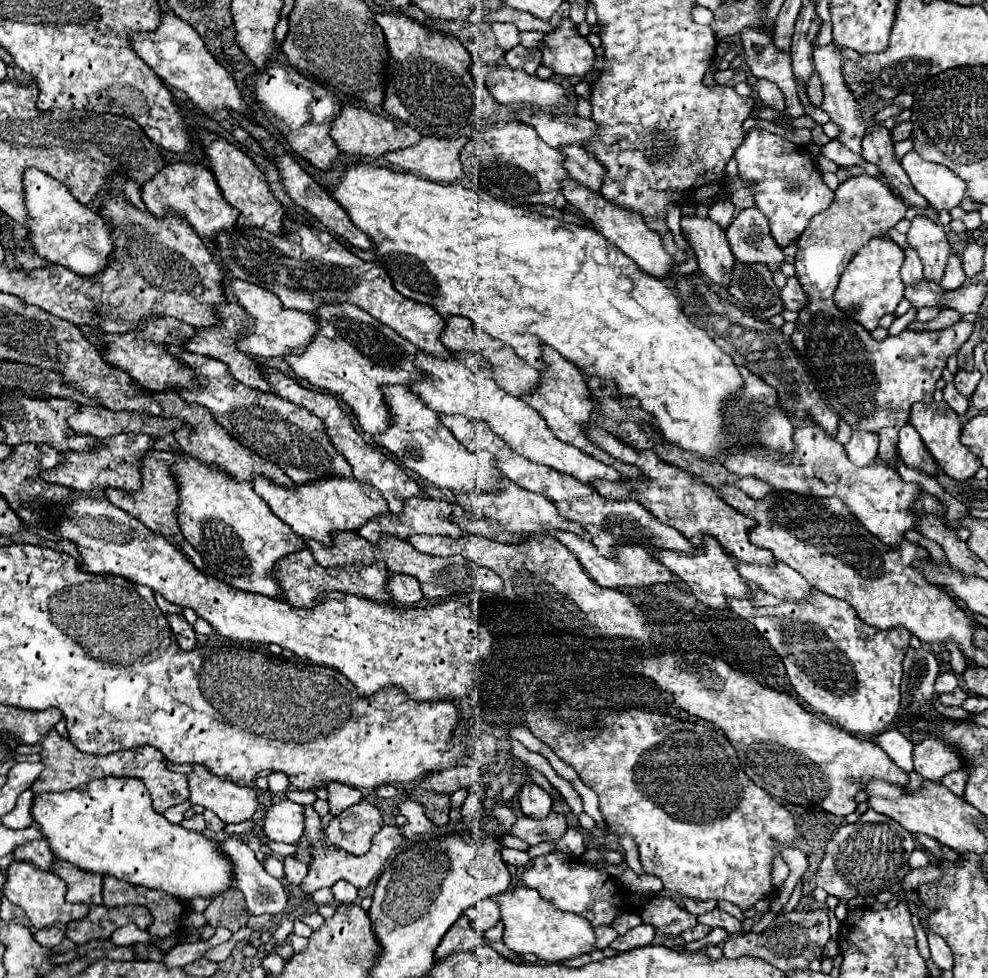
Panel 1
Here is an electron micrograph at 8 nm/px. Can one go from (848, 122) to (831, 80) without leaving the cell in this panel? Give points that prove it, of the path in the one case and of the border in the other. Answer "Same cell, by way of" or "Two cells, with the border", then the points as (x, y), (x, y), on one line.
Same cell, by way of (839, 99)

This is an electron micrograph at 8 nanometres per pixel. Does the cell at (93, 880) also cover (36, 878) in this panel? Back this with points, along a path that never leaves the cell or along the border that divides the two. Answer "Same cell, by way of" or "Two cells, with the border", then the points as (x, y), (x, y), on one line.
Two cells, with the border (50, 871), (53, 874), (56, 874), (67, 885), (68, 890), (65, 896), (67, 902), (88, 904), (90, 907)

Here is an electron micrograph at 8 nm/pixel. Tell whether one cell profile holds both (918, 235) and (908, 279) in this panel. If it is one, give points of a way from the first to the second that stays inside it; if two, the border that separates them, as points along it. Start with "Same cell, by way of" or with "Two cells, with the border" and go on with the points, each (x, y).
Two cells, with the border (908, 244), (916, 250), (916, 253), (919, 255), (919, 258), (923, 263), (924, 279)

